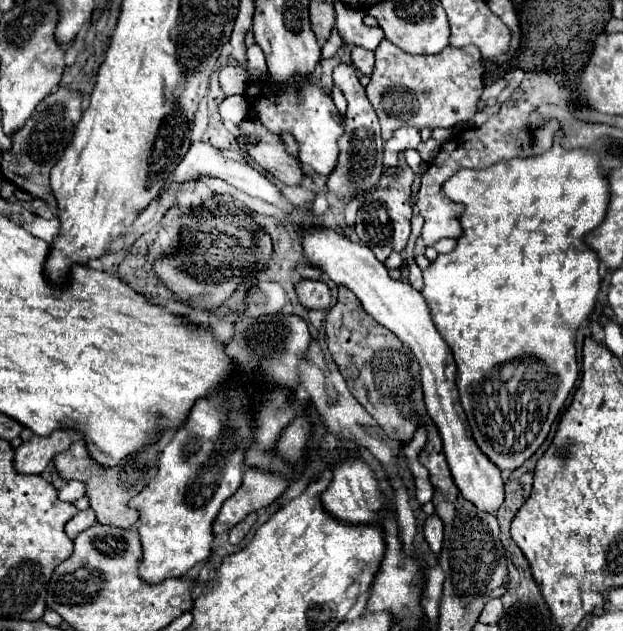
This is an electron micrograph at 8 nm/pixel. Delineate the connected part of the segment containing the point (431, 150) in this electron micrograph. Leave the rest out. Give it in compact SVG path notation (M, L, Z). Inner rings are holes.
M430 137L428 141L422 141L422 143L416 147L416 151L420 153L422 161L430 163L430 161L436 157L436 153L438 153L438 143L436 143L436 141Z

